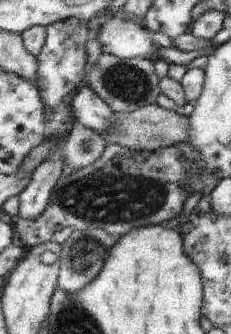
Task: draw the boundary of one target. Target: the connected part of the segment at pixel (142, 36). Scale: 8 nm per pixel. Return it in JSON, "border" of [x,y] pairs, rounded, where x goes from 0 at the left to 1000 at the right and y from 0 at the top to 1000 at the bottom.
{"border":[[[485,48],[424,93],[424,129],[442,162],[515,174],[680,174],[649,99],[584,66]]]}

